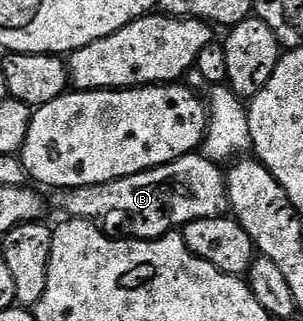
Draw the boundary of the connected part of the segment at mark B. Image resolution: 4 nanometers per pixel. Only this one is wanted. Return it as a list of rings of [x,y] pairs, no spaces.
[[[193,152],[134,176],[110,180],[106,184],[79,186],[55,195],[56,206],[69,219],[103,223],[103,218],[121,218],[128,225],[127,233],[134,238],[160,238],[194,220],[221,217],[228,210],[226,174],[217,163]]]

